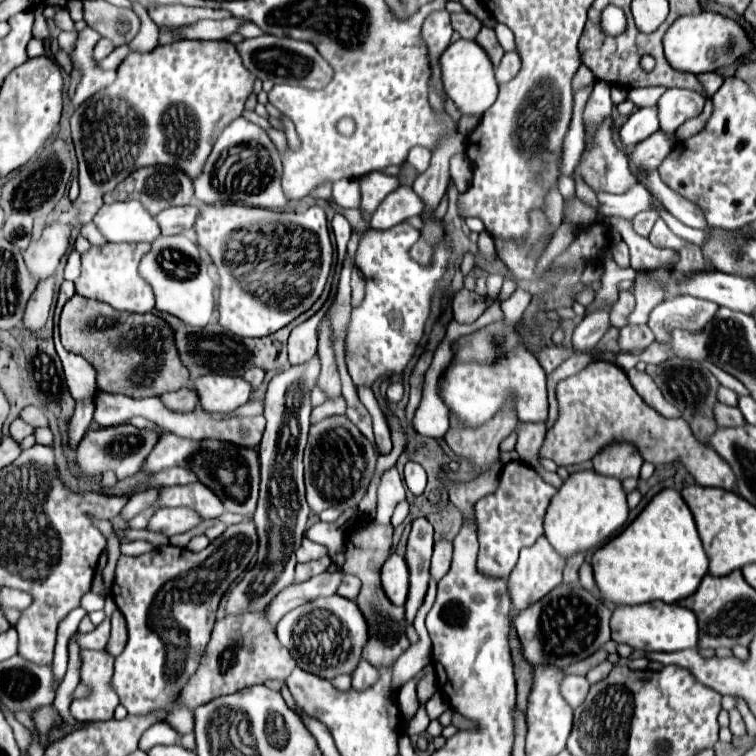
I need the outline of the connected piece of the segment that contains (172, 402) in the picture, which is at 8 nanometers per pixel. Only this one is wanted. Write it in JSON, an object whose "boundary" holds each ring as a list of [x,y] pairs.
{"boundary":[[[185,386],[177,392],[169,392],[169,394],[163,394],[161,396],[165,406],[171,408],[171,410],[177,410],[177,412],[191,412],[199,406],[199,398],[197,398],[197,392],[193,390],[193,386]]]}

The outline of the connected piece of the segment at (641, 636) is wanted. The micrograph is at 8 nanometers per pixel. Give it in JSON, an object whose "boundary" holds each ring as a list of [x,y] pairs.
{"boundary":[[[655,600],[639,606],[615,608],[611,616],[611,640],[649,652],[677,652],[699,646],[699,626],[691,610],[679,604],[665,604],[661,600]]]}

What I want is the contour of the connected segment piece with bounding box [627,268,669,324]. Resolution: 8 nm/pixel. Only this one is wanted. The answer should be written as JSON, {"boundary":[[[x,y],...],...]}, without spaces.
{"boundary":[[[659,268],[655,272],[637,274],[637,288],[635,288],[637,306],[627,318],[629,324],[647,324],[649,322],[649,314],[651,314],[653,306],[657,306],[659,302],[665,300],[661,282],[665,280],[667,272],[669,272],[669,268]]]}

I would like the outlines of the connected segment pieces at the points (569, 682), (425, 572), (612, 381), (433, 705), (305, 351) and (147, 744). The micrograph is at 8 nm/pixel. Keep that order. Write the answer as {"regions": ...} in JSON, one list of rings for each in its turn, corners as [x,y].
{"regions":[[[[565,676],[561,682],[561,696],[571,708],[579,706],[589,692],[589,682],[585,676]]],[[[415,518],[407,542],[407,554],[405,554],[405,562],[411,574],[409,598],[405,602],[407,622],[413,622],[417,608],[423,604],[427,582],[429,582],[431,552],[433,552],[433,526],[429,524],[427,518]]],[[[593,360],[579,374],[561,380],[557,384],[557,408],[559,408],[557,420],[555,420],[553,428],[547,430],[545,442],[543,442],[541,450],[539,450],[539,454],[543,458],[551,458],[557,466],[581,464],[585,460],[591,460],[597,452],[601,452],[609,444],[629,442],[629,444],[633,444],[639,450],[639,454],[643,456],[645,462],[651,462],[651,464],[675,464],[675,462],[679,462],[695,478],[697,484],[701,484],[701,486],[715,486],[715,488],[737,492],[735,490],[735,476],[731,472],[731,466],[721,456],[717,456],[713,448],[701,444],[695,438],[695,434],[689,430],[689,424],[683,418],[673,418],[673,420],[663,418],[649,404],[645,404],[643,398],[631,386],[627,374],[617,364],[613,364],[613,362]]],[[[439,690],[427,704],[425,704],[425,710],[427,710],[427,714],[429,714],[429,718],[431,720],[435,720],[435,718],[439,718],[445,710],[449,708],[449,702],[447,702],[447,696]]],[[[321,312],[311,316],[307,322],[295,326],[289,336],[289,362],[301,364],[317,354],[317,326],[321,322]]],[[[157,722],[141,736],[139,748],[147,752],[147,748],[151,748],[155,744],[175,744],[177,738],[179,738],[179,734],[177,734],[177,730],[173,730],[173,726],[169,726],[167,722]]]]}

